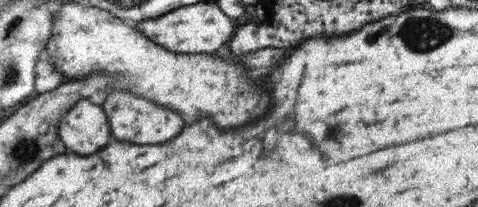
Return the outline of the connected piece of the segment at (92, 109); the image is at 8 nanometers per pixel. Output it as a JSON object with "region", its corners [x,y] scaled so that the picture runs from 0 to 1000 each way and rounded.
{"region":[[[182,473],[159,488],[121,594],[121,662],[140,729],[190,749],[234,671],[218,536]]]}

